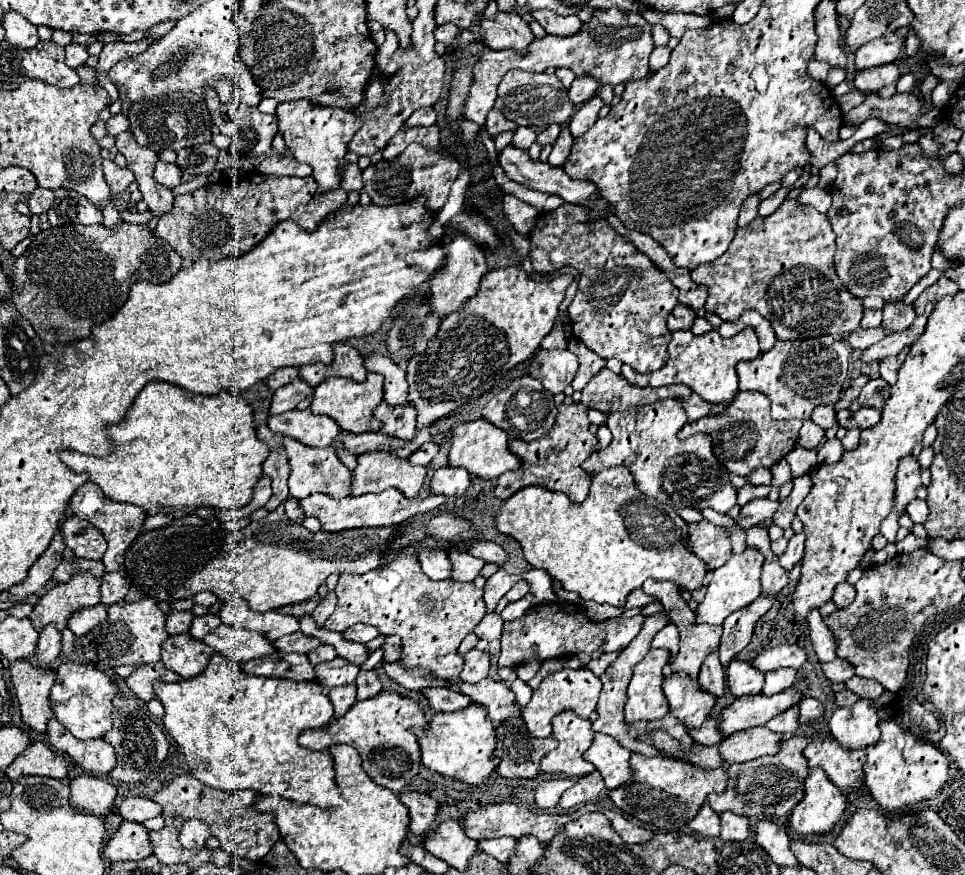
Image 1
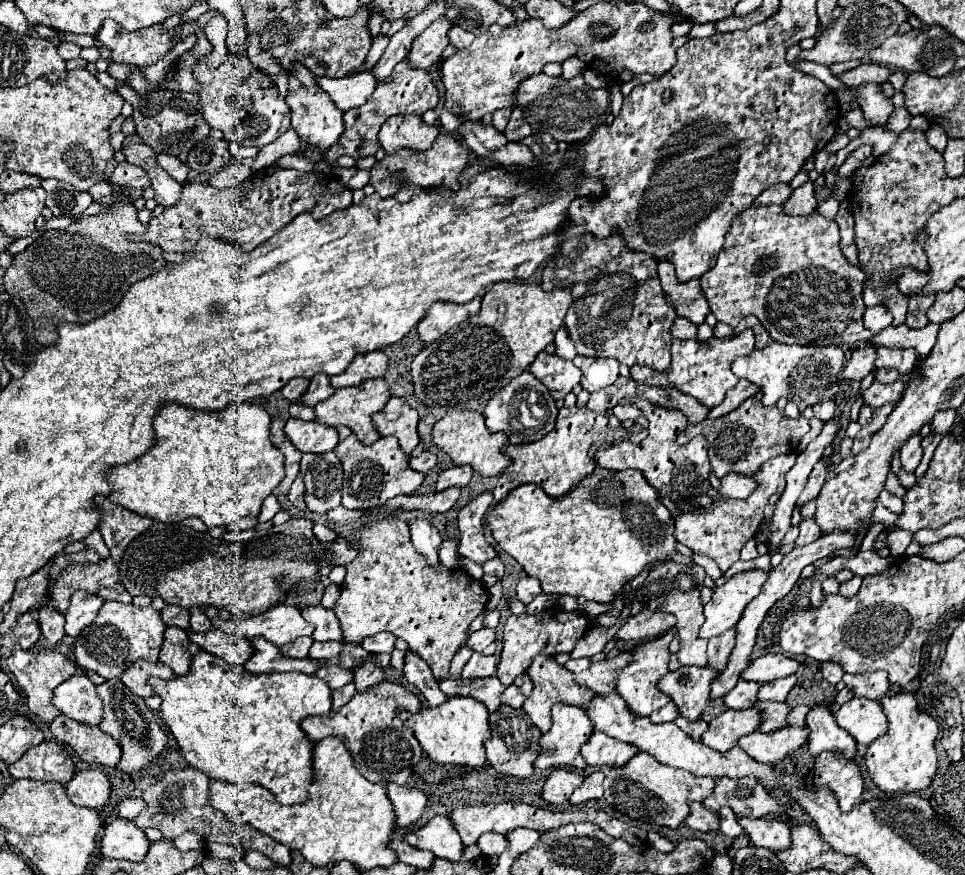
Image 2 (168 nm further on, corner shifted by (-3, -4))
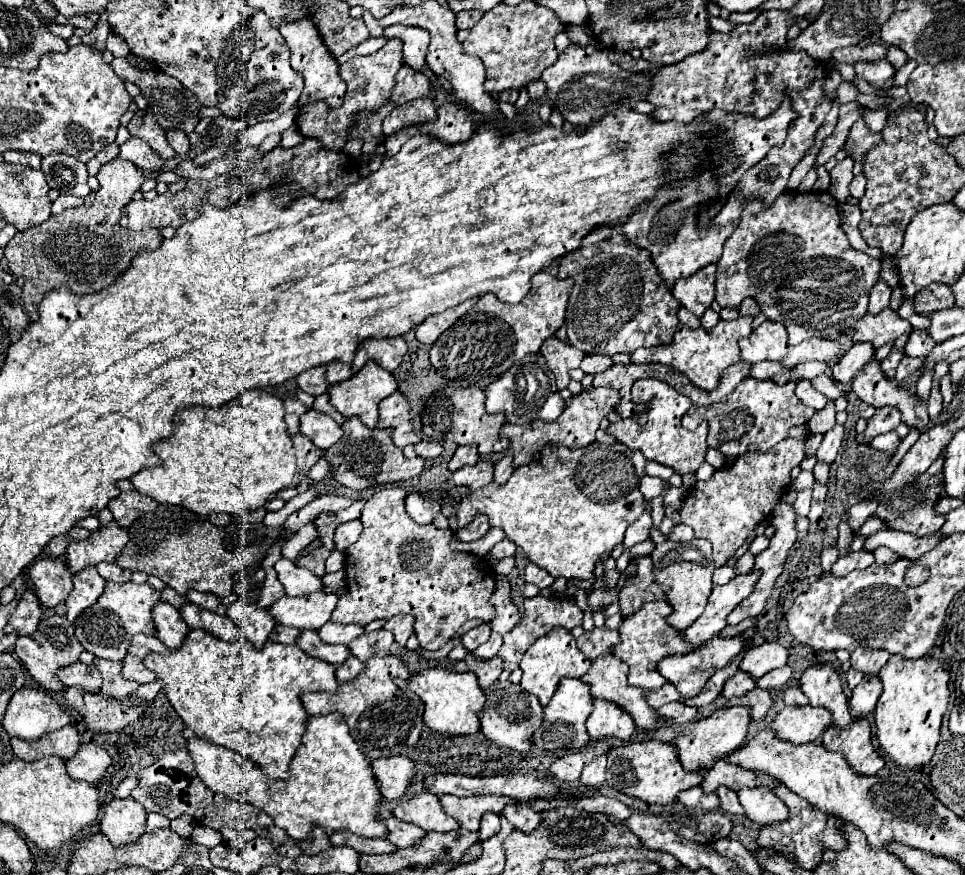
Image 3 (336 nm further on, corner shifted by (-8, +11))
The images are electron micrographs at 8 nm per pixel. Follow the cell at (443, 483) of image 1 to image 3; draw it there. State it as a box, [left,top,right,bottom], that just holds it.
[448,446,480,472]

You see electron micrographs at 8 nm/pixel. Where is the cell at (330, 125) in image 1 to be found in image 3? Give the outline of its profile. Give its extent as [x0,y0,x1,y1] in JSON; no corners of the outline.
[280,20,346,110]

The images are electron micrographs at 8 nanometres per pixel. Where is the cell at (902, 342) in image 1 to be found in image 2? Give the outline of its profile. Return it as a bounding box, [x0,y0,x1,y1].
[841,345,875,381]

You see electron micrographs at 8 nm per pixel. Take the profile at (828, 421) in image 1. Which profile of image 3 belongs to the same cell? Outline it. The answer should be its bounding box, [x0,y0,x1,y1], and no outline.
[812,374,840,400]

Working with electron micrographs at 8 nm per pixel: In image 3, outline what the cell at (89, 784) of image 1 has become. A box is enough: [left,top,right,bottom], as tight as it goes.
[66,742,112,784]

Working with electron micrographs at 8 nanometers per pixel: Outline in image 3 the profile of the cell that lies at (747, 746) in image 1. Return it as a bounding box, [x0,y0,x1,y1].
[770,706,830,744]

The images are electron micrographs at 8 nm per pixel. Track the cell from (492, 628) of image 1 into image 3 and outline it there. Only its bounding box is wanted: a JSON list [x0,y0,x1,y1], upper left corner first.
[462,624,490,652]

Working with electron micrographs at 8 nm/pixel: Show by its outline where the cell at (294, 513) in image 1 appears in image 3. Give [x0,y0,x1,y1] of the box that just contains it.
[292,434,322,474]

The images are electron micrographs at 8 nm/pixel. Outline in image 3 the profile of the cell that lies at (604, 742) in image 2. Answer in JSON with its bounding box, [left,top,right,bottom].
[586,700,636,740]

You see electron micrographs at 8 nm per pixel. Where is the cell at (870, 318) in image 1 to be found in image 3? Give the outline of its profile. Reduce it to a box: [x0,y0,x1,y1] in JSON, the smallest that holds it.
[868,280,892,314]

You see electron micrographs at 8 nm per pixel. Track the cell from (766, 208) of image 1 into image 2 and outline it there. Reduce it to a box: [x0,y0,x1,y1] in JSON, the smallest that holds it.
[783,183,817,215]

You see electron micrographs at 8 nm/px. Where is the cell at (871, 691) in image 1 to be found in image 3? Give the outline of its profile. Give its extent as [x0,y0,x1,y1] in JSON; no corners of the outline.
[850,648,890,674]

